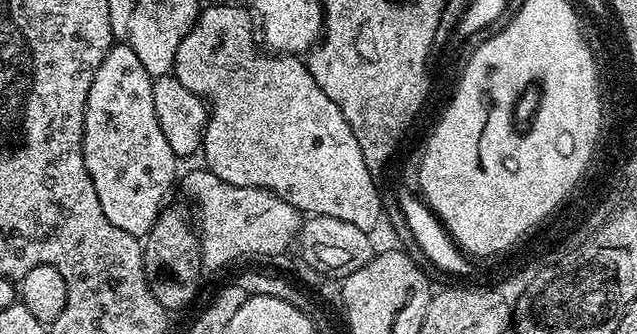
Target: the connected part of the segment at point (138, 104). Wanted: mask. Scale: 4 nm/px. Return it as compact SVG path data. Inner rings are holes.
M115 43L107 51L103 63L99 63L95 79L91 79L83 123L85 166L91 175L91 183L95 183L99 207L103 207L103 215L107 215L107 219L111 219L111 223L115 223L119 231L127 231L138 239L146 238L151 231L157 217L163 212L169 188L172 185L174 188L179 177L179 158L171 151L171 143L167 135L163 135L163 127L159 127L159 119L155 115L153 82L154 78L149 76L147 67L139 63L139 55L135 55L131 46L127 43Z

